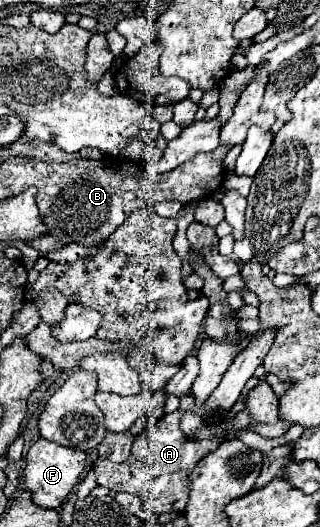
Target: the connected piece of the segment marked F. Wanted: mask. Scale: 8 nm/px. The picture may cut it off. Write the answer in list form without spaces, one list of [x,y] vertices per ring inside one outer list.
[[[39,438],[29,448],[27,458],[25,458],[25,470],[23,470],[25,490],[29,490],[33,494],[33,504],[37,504],[41,508],[57,510],[79,484],[79,476],[81,476],[83,468],[85,468],[85,454],[81,450],[65,448],[55,442],[49,442],[45,438]]]

